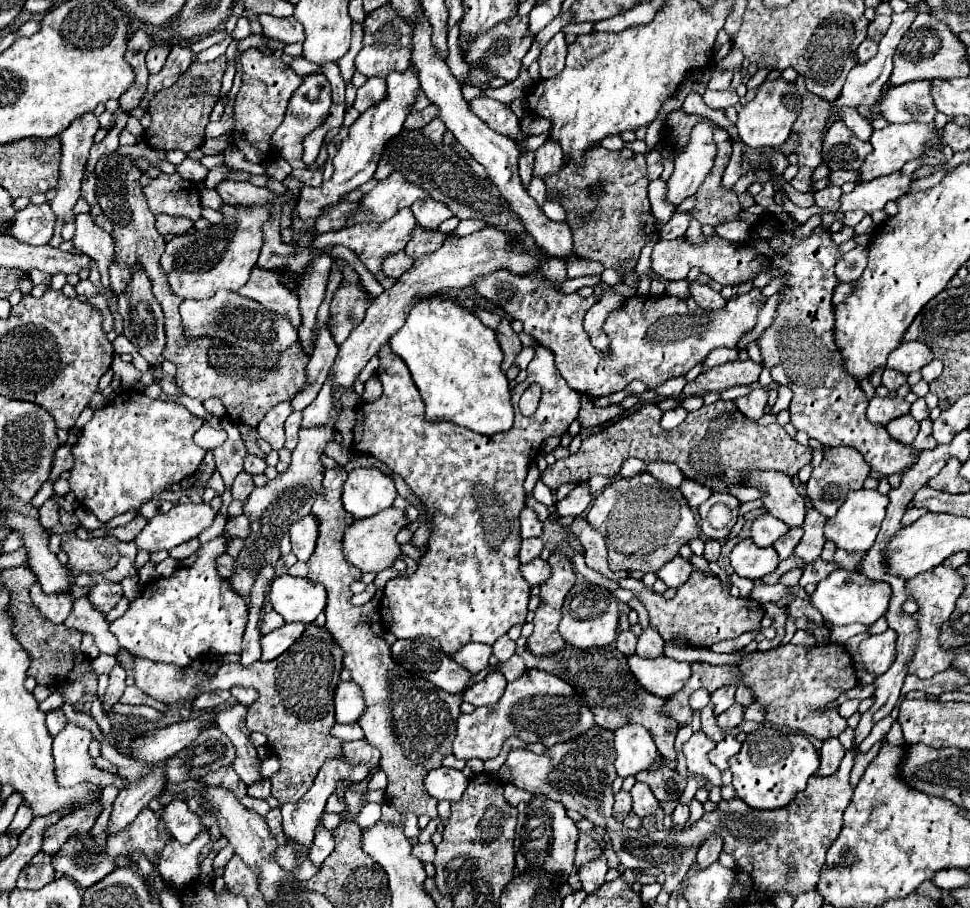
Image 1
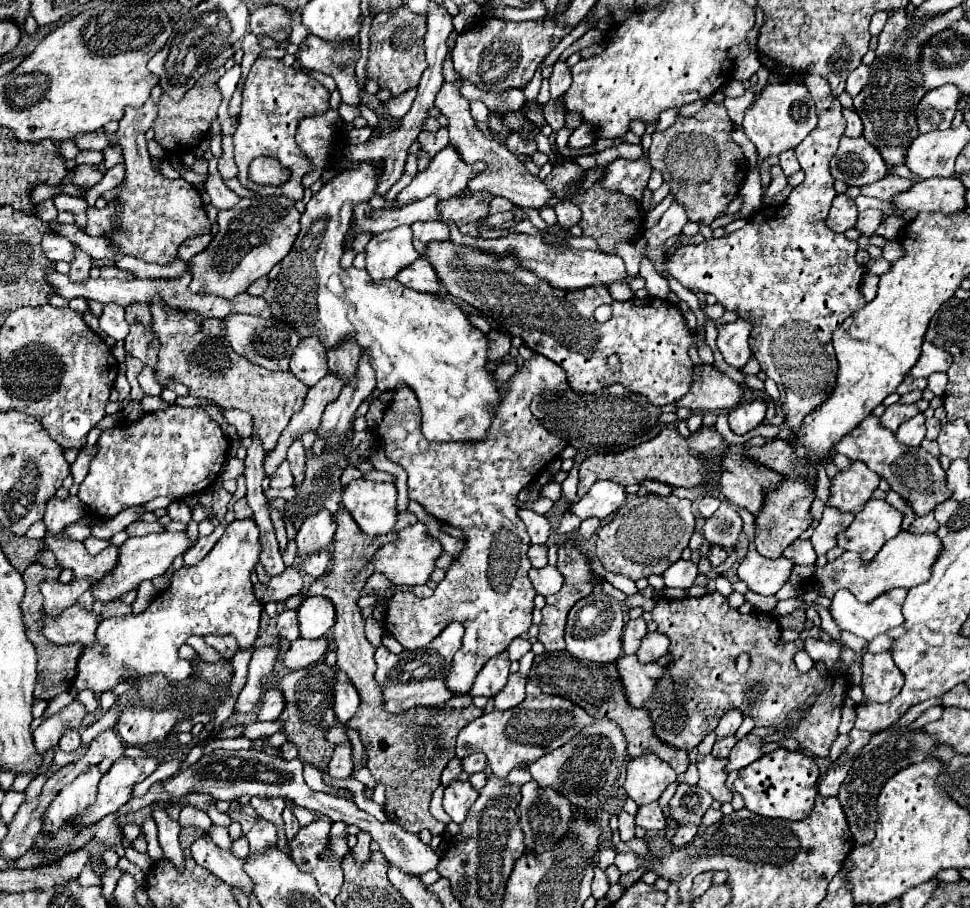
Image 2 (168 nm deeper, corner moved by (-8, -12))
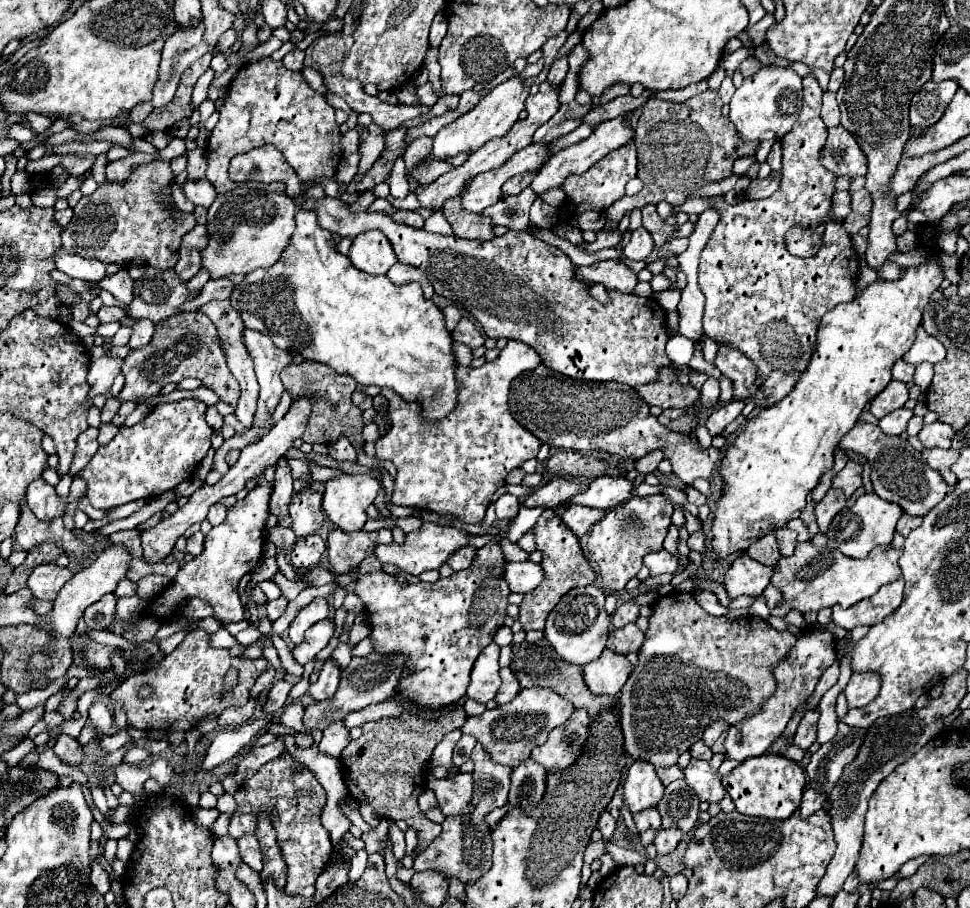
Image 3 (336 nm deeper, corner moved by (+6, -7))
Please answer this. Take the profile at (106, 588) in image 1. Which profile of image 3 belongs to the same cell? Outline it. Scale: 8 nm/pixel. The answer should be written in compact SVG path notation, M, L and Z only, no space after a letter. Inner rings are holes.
M105 594L99 602L91 604L85 614L83 614L83 620L87 624L87 628L91 630L107 630L109 624L113 622L115 618L115 596L113 594Z

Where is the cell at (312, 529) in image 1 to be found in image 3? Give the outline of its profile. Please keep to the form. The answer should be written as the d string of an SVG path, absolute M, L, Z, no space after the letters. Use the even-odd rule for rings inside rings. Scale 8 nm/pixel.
M303 488L297 492L289 504L289 514L293 518L293 532L301 536L315 534L325 520L325 512L321 508L323 502L323 492L317 492L313 488Z

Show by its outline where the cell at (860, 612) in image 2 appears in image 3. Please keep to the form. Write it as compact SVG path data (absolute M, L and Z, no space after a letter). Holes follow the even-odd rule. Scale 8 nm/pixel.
M897 578L895 582L885 584L881 590L877 590L873 598L865 598L851 608L833 606L833 622L843 626L845 630L851 630L859 624L873 626L881 622L899 608L899 602L903 600L903 584L905 580Z

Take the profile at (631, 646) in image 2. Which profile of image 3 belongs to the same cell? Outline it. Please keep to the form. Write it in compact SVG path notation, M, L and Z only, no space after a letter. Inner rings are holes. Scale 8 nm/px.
M629 600L629 602L623 602L615 610L615 614L611 616L611 622L613 622L615 628L621 628L621 626L625 626L625 624L637 620L637 618L639 618L639 604L635 600Z

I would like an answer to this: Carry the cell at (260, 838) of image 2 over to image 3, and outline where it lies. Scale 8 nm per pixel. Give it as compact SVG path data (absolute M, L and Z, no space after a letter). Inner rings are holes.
M239 838L237 840L239 844L239 854L241 854L241 860L253 868L255 872L261 872L263 868L263 862L261 862L261 848L259 848L259 842L257 838Z

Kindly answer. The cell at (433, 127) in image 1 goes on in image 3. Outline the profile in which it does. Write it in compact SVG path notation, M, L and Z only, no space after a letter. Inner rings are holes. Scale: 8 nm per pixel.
M401 158L395 162L395 168L389 176L389 186L391 186L391 196L393 198L405 198L411 192L409 178L407 178L407 172L405 172L405 164L403 164Z

